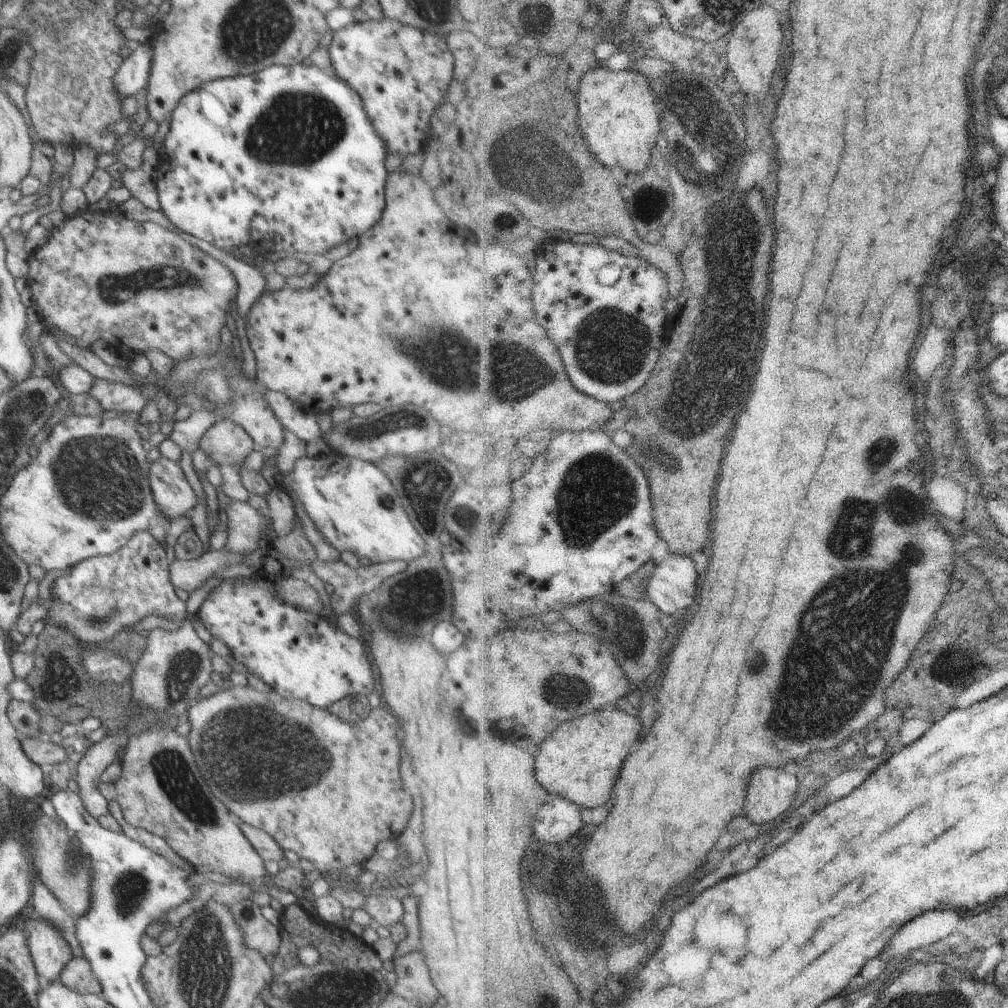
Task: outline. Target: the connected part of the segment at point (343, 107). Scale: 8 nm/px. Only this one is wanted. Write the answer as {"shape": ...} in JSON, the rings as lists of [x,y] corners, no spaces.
{"shape":[[[303,63],[290,66],[274,65],[265,68],[260,74],[232,76],[207,82],[181,98],[174,109],[170,131],[164,139],[159,165],[150,173],[162,211],[176,229],[193,240],[206,241],[210,246],[225,251],[232,246],[248,244],[258,253],[284,252],[284,254],[302,256],[302,254],[324,254],[337,244],[358,238],[381,219],[386,200],[385,186],[389,175],[386,172],[386,164],[384,164],[387,155],[386,144],[380,140],[379,134],[374,132],[362,108],[360,96],[330,72],[332,71],[320,69],[313,64],[310,66]]]}

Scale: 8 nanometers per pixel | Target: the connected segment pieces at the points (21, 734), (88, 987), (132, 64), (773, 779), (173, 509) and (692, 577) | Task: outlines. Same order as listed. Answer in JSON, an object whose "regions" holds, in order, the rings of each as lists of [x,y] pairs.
{"regions":[[[[11,699],[7,708],[7,715],[12,721],[20,741],[27,738],[44,738],[40,729],[40,714],[34,705]]],[[[73,956],[62,969],[58,981],[66,985],[72,992],[102,996],[100,981],[94,976],[90,963],[84,958]]],[[[140,44],[136,50],[133,50],[117,73],[113,76],[113,88],[122,98],[135,96],[147,87],[149,68],[152,62],[153,52],[148,44]]],[[[764,768],[752,780],[748,818],[756,824],[768,824],[789,815],[801,787],[802,773]]],[[[161,456],[150,461],[149,487],[157,512],[168,519],[188,517],[197,504],[196,495],[186,481],[180,464],[166,457]]],[[[670,552],[667,560],[658,564],[659,569],[649,584],[649,598],[656,603],[662,615],[682,615],[698,596],[698,570],[696,562],[687,555]]]]}

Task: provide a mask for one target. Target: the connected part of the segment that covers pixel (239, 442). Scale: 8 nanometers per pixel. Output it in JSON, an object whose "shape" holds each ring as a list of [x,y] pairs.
{"shape":[[[218,419],[200,437],[198,449],[207,452],[212,464],[240,472],[240,464],[252,454],[254,443],[240,425],[230,419]]]}

